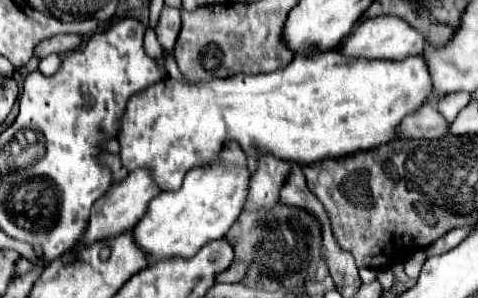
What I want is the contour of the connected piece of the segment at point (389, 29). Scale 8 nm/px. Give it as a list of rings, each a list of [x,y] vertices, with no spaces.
[[[376,16],[358,24],[356,32],[344,44],[342,52],[348,56],[364,56],[366,60],[402,60],[410,54],[422,54],[428,44],[428,38],[418,28],[410,26],[404,18],[398,16]]]

